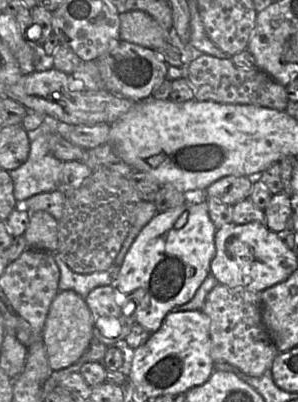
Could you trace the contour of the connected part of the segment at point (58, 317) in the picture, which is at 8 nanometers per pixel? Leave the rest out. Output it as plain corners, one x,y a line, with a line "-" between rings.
73,290
58,292
51,303
43,330
43,342
52,371
75,364
88,349
93,337
93,318
85,299

